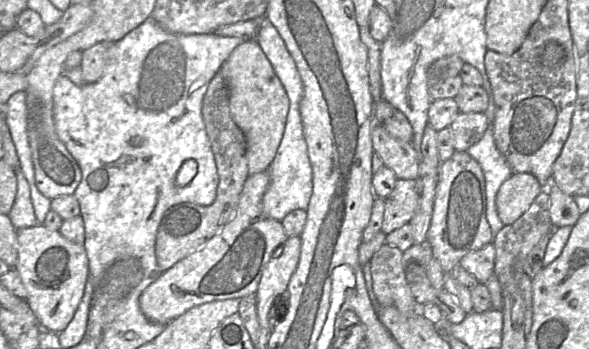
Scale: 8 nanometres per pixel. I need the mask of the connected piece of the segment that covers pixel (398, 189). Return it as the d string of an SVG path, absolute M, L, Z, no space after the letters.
M397 179L394 189L384 201L381 232L387 235L412 219L418 202L417 182Z

